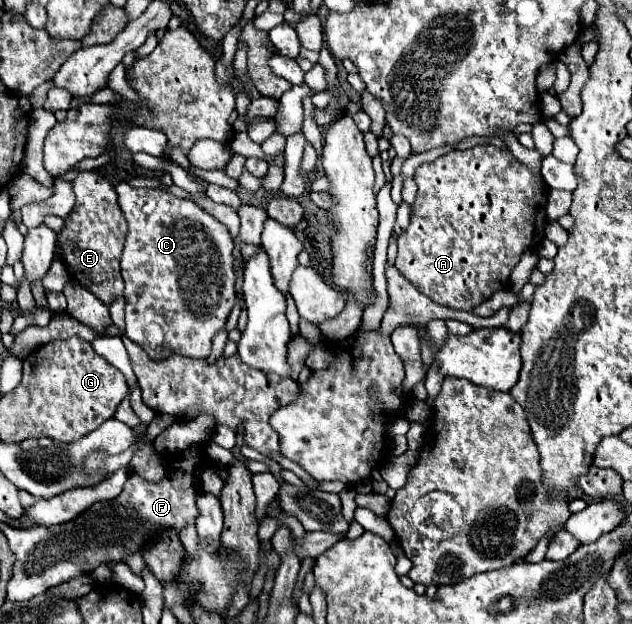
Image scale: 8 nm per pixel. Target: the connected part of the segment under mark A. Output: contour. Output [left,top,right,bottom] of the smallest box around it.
[396,145,548,311]

